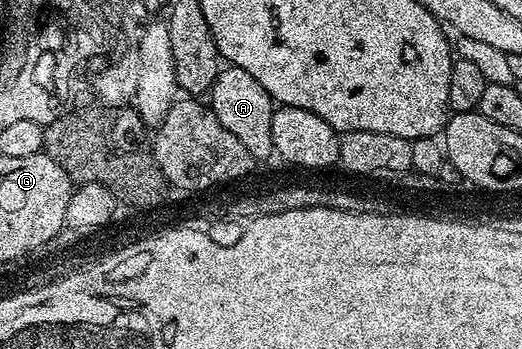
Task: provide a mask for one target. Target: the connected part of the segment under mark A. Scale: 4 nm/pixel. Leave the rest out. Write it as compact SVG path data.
M222 67L207 92L207 103L213 109L215 118L219 118L219 122L223 122L223 126L227 126L227 130L231 130L239 142L243 142L247 154L251 154L254 161L261 162L274 155L271 118L275 101L267 94L267 90L263 90L263 86L259 86L259 82L255 82L255 78L251 78L251 74L247 74L247 70Z

